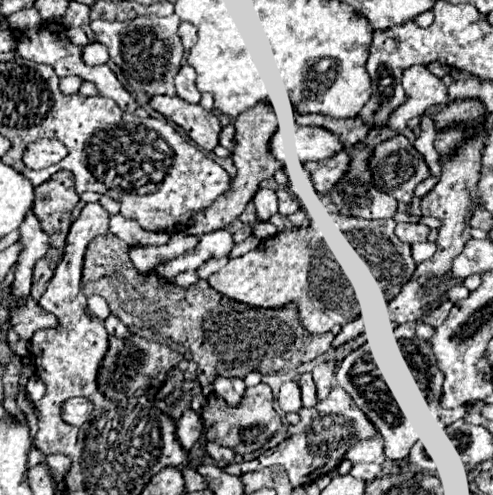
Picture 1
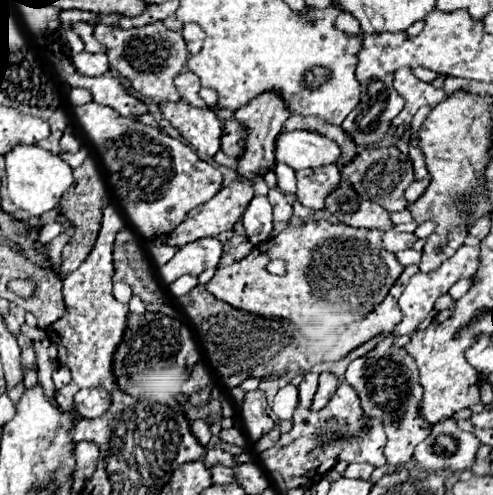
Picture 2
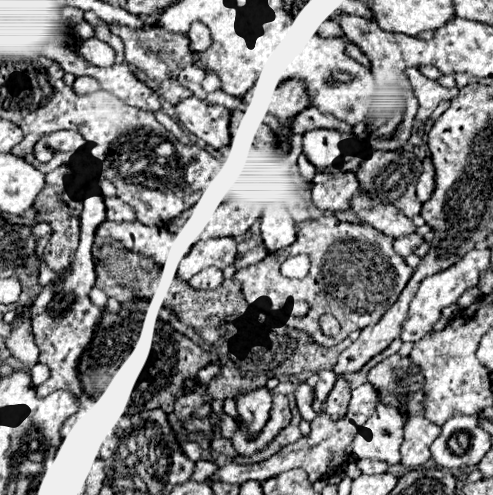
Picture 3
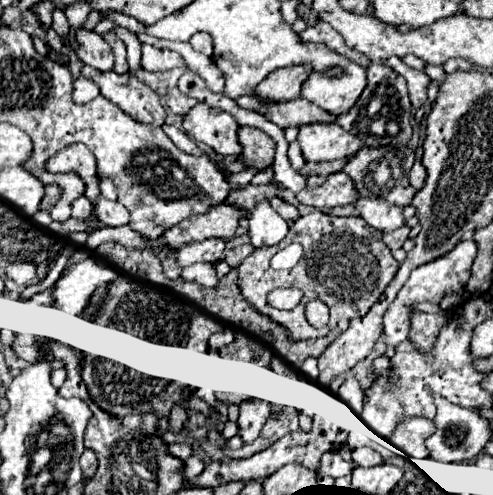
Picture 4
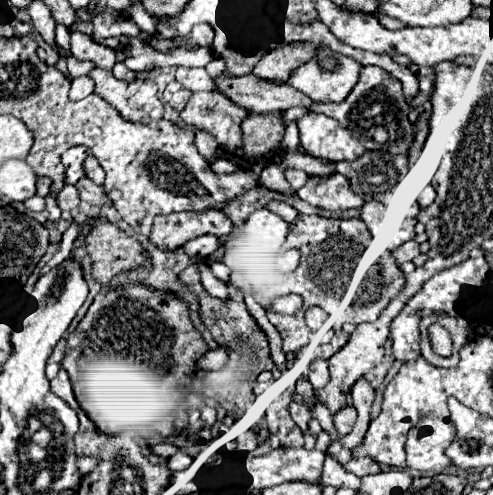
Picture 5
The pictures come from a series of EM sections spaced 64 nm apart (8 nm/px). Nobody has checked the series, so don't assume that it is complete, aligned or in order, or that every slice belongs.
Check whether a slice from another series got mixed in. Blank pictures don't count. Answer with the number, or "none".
none

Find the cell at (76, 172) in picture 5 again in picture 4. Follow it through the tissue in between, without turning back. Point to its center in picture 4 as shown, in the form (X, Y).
(75, 158)

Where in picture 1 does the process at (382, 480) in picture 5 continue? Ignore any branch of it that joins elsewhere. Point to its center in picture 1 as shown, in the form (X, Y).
(345, 492)

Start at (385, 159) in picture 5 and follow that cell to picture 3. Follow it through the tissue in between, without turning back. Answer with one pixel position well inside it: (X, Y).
(391, 177)

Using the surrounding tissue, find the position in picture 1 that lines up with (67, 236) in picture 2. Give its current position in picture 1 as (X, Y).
(39, 249)

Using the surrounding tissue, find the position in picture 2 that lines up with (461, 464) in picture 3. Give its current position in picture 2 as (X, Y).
(449, 465)

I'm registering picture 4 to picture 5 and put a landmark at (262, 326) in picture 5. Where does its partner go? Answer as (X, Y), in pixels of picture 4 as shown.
(261, 322)

